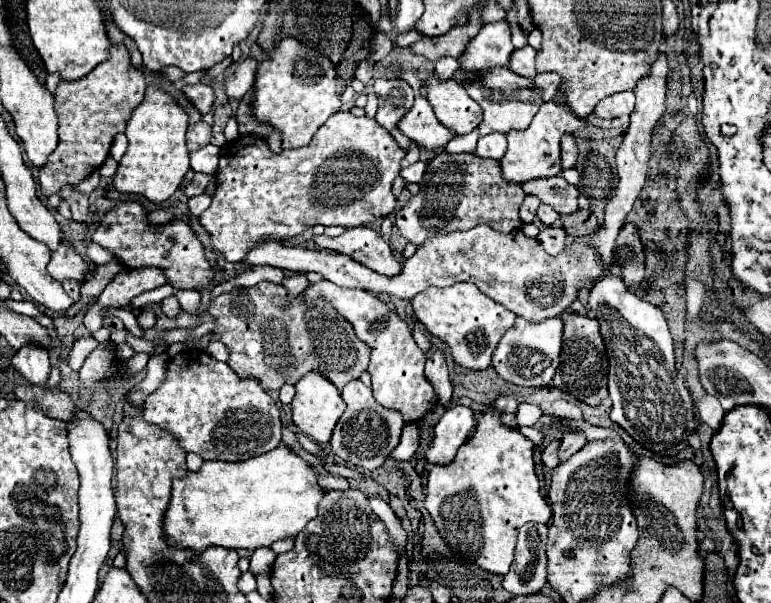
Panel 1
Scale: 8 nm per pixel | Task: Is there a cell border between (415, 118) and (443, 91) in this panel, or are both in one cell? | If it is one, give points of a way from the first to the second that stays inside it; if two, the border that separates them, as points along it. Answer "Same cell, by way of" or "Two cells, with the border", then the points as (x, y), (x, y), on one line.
Two cells, with the border (425, 79), (424, 92), (427, 100), (431, 103), (439, 122), (443, 126), (450, 128), (451, 132), (454, 132), (456, 136)

